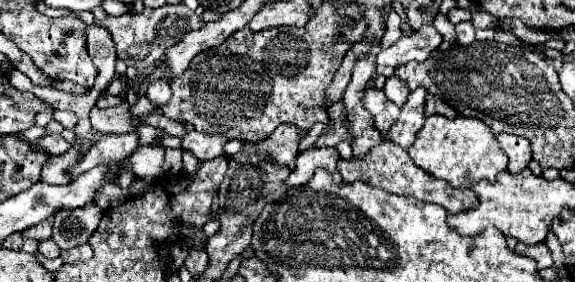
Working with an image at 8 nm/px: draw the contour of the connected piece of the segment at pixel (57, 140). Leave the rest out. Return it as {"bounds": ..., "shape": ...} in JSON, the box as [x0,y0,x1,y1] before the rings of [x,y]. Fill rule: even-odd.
{"bounds":[33,134,71,156],"shape":[[[47,134],[45,138],[41,138],[33,144],[41,144],[41,148],[45,148],[45,152],[49,152],[49,156],[65,154],[71,148],[71,144],[61,134]]]}

